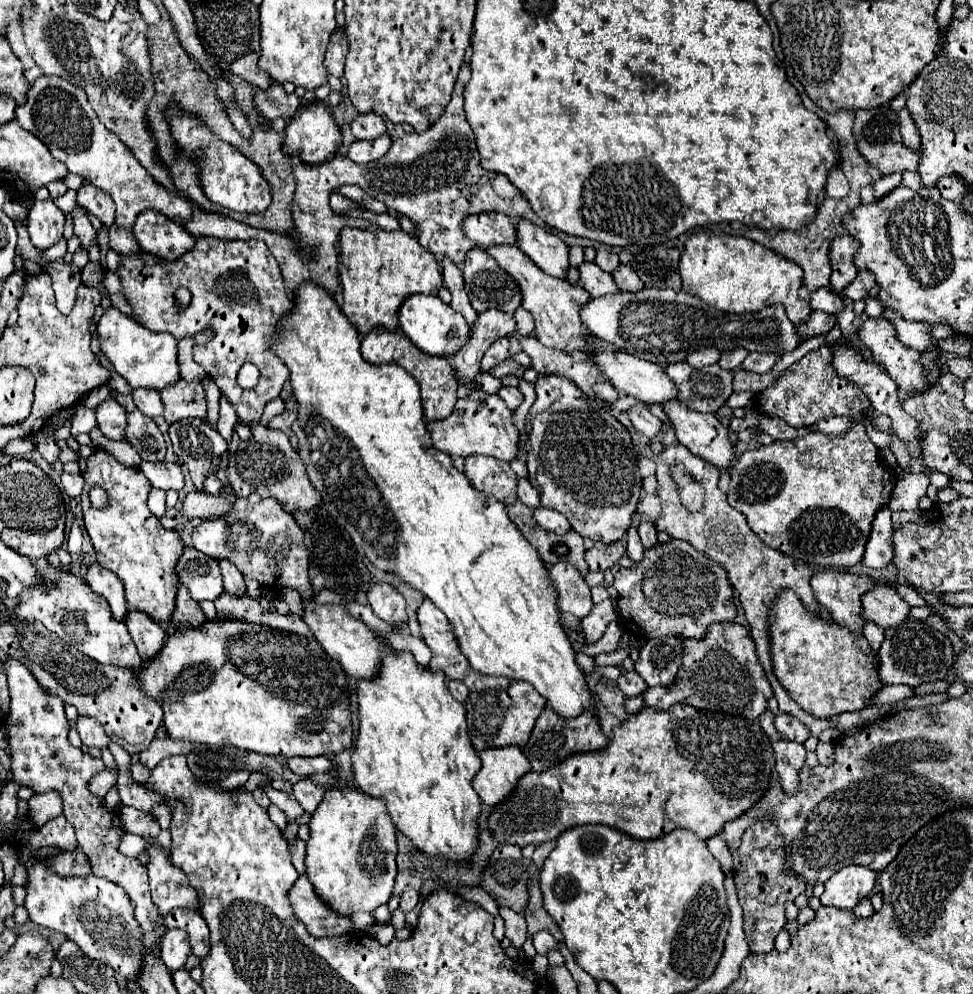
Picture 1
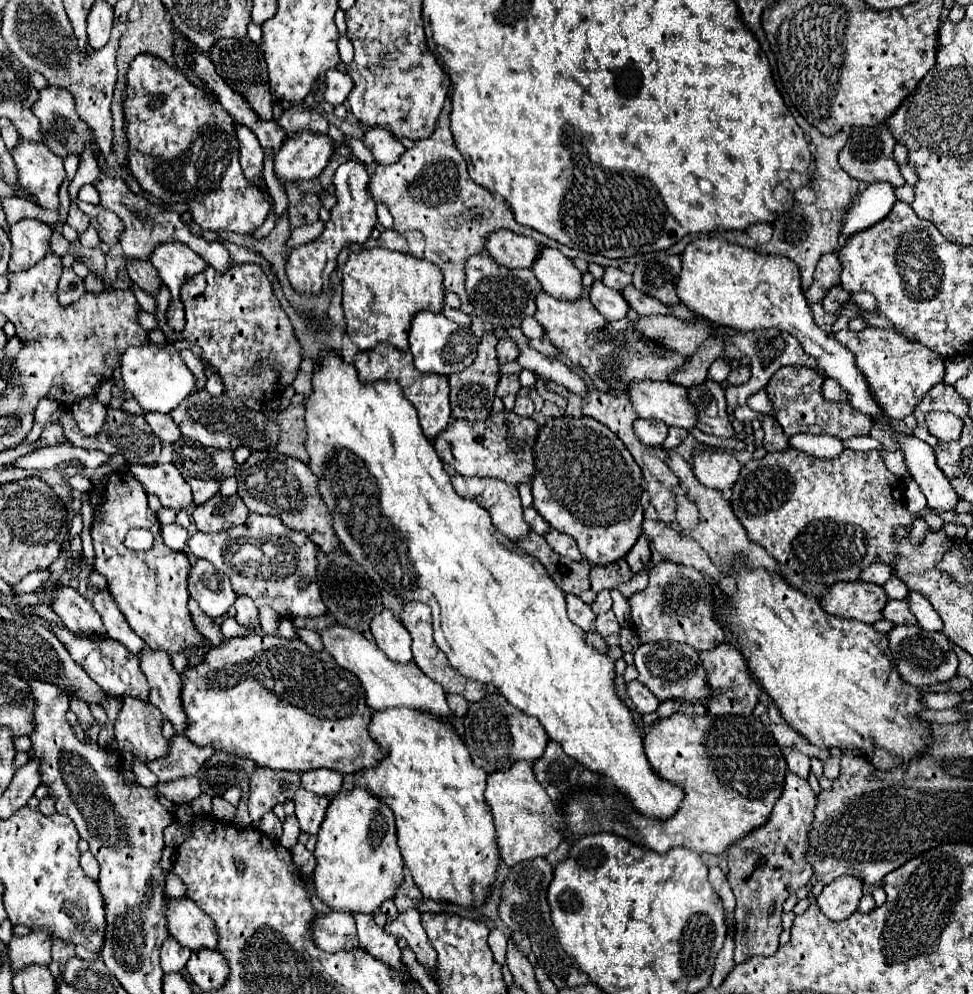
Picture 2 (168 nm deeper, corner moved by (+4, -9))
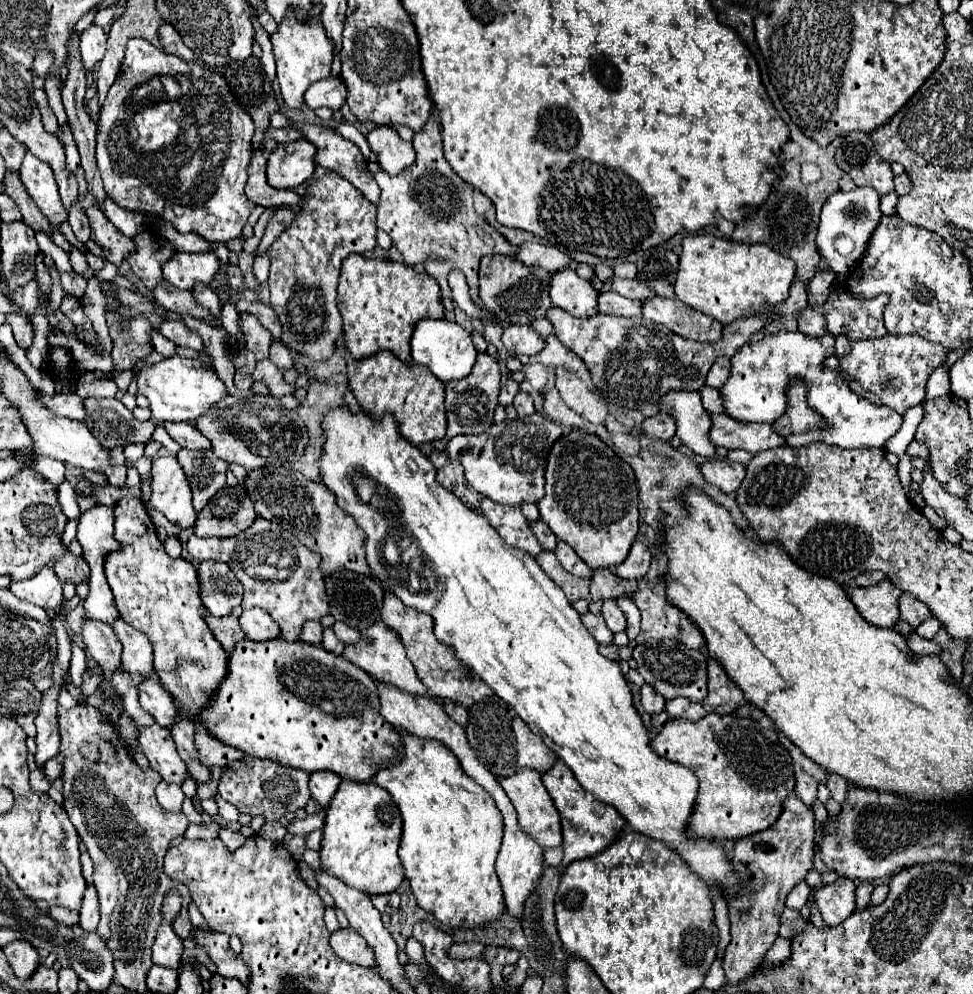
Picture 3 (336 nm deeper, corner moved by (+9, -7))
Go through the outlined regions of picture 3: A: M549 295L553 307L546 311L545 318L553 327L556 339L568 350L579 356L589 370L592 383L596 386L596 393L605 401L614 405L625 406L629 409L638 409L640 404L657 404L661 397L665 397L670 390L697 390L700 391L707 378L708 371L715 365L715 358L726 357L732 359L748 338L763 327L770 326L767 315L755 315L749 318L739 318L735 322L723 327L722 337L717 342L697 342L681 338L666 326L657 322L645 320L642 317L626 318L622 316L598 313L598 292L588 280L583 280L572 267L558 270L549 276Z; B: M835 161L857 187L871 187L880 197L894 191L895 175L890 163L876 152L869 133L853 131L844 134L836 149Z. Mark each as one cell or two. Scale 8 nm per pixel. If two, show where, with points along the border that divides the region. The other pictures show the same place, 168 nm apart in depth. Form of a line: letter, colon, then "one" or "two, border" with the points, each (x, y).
A: two, border (553, 306), (557, 305), (577, 317), (590, 317), (597, 313)
B: one

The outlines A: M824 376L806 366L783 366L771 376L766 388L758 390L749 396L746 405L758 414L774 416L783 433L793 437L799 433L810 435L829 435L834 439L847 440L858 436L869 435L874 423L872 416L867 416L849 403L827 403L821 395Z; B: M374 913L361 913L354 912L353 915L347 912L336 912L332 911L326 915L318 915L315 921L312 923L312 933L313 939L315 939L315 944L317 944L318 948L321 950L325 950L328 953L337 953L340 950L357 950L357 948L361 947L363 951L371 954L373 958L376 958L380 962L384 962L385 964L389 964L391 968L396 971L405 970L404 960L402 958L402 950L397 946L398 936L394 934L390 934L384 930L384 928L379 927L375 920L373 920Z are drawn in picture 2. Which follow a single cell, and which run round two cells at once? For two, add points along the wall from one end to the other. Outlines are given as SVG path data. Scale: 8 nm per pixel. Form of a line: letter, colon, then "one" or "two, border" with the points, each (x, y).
A: two, border (765, 389), (773, 405), (774, 415)
B: two, border (353, 915), (356, 931), (359, 946)

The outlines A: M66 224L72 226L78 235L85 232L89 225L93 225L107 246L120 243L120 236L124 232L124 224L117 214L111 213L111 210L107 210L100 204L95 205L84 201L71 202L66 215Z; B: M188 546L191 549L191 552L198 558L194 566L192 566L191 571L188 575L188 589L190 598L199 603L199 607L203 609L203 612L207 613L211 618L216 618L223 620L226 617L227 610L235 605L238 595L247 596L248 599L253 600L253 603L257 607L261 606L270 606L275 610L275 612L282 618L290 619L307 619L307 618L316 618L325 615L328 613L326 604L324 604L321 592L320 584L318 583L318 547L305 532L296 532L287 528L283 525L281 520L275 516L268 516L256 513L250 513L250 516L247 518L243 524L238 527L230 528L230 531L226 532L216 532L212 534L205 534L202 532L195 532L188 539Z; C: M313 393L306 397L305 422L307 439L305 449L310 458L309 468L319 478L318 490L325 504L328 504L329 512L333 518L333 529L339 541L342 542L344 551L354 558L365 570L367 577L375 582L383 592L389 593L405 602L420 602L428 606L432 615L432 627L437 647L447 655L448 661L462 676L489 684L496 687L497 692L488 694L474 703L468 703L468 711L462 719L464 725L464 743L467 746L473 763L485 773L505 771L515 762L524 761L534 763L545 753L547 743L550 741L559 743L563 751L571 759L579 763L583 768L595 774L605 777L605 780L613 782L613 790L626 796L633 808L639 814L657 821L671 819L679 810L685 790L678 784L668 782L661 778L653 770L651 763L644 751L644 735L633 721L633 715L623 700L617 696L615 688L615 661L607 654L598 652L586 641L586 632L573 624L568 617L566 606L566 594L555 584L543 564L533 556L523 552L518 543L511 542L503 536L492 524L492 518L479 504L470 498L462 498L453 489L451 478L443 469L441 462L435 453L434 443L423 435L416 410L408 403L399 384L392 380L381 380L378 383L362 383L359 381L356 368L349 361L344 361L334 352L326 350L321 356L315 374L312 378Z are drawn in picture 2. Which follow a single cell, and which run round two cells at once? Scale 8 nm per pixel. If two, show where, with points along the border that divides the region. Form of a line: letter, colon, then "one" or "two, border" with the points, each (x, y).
A: two, border (76, 201), (76, 205), (87, 216), (90, 224)
B: two, border (198, 559), (208, 560), (223, 571), (237, 595)
C: two, border (497, 692), (520, 711), (535, 717), (550, 740)

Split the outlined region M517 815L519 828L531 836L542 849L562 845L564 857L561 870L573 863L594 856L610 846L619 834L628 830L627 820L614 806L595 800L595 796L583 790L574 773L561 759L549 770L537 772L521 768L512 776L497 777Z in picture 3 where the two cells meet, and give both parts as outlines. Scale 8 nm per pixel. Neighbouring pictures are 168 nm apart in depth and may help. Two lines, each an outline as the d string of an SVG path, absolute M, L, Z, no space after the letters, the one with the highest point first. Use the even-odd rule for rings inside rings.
M556 759L555 764L549 770L542 772L541 779L561 818L561 837L563 839L561 845L564 850L561 870L568 867L574 860L598 854L610 846L619 834L628 830L627 820L618 810L615 810L614 806L595 800L593 794L583 790L572 770L561 759Z
M521 768L512 776L497 777L504 792L512 803L517 815L519 828L531 836L542 849L558 847L563 843L561 837L561 818L556 811L552 797L544 788L541 772L530 768Z

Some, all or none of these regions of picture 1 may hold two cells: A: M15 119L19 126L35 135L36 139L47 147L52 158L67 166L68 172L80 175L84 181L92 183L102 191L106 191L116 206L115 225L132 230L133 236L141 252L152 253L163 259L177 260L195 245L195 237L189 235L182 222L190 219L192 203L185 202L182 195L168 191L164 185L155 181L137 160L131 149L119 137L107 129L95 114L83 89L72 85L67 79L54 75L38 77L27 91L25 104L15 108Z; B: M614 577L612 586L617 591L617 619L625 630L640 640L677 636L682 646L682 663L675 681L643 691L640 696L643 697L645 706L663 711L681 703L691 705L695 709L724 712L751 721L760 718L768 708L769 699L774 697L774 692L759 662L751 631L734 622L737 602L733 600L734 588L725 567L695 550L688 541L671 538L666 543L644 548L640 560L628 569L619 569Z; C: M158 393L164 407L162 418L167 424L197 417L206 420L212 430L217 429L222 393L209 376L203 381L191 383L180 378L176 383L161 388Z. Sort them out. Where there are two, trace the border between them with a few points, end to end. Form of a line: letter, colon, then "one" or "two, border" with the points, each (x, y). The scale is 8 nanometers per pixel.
A: two, border (180, 223), (156, 210), (147, 208), (136, 217), (132, 224), (132, 229)
B: two, border (733, 622), (731, 620), (711, 622), (707, 626), (705, 634), (700, 638), (677, 636)
C: two, border (200, 381), (204, 391), (206, 419)

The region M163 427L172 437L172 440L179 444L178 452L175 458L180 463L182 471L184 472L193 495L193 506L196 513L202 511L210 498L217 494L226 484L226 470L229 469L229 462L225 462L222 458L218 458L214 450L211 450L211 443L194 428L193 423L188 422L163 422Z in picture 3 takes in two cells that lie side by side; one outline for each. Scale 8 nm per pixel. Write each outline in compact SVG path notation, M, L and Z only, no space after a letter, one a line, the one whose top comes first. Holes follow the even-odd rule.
M163 422L163 427L168 432L168 435L172 437L172 440L176 441L181 448L188 448L188 450L207 450L211 449L211 443L194 428L193 423L188 422Z
M179 447L175 458L180 463L193 495L196 513L202 511L210 498L226 484L229 462L218 458L214 450L188 450Z

